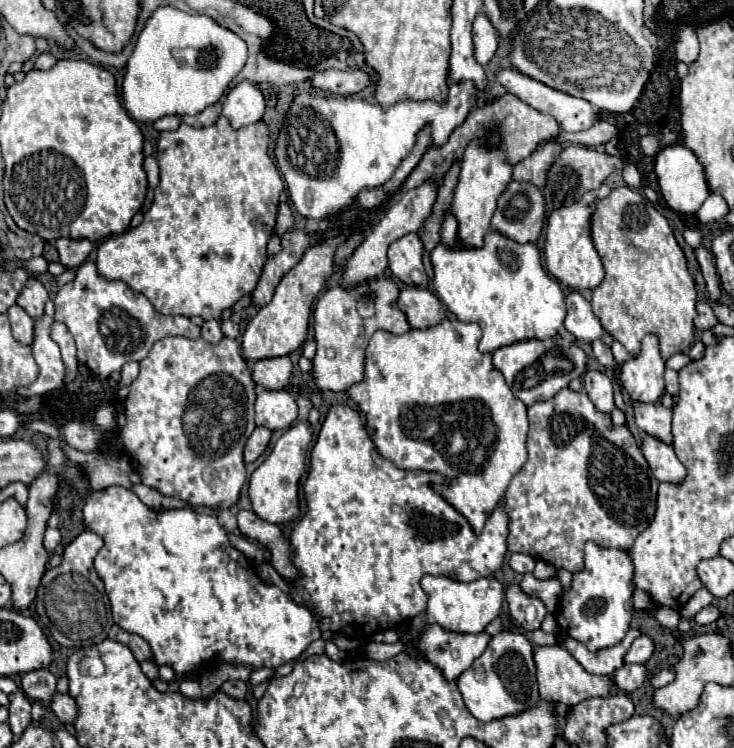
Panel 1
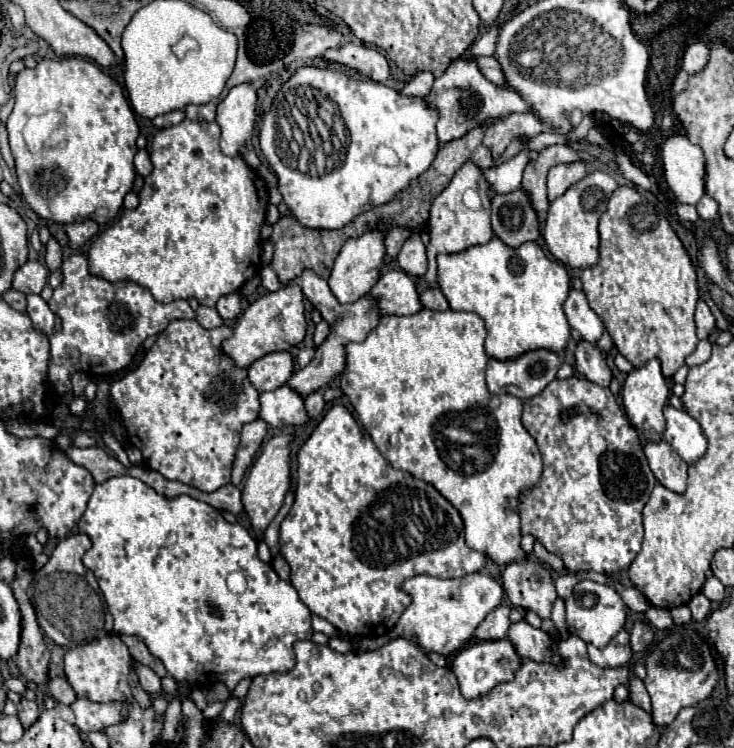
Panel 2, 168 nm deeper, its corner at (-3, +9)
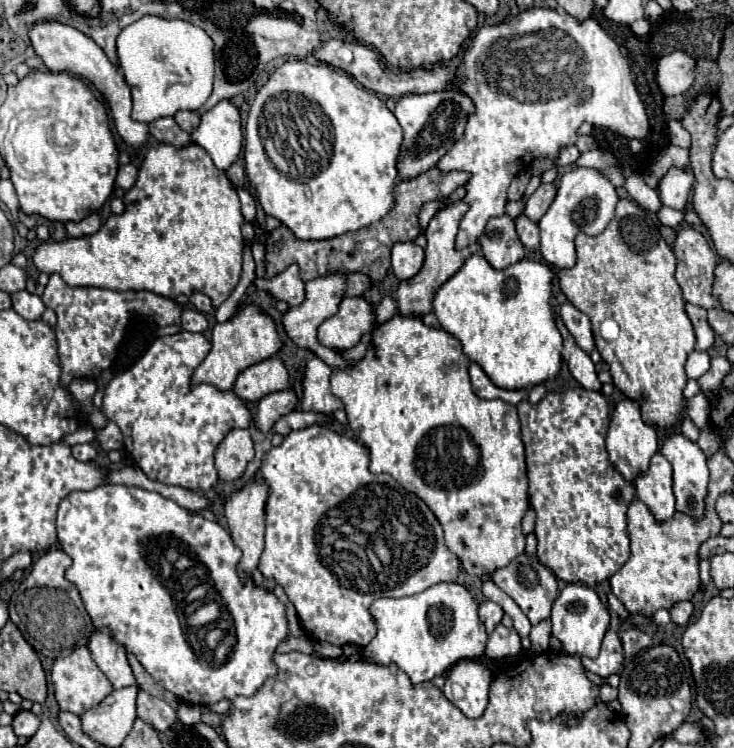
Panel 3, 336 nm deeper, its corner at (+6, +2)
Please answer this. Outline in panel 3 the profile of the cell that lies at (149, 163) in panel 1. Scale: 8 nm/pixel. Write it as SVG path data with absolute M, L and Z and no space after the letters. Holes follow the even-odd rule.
M127 163L119 169L119 175L117 175L117 187L121 189L131 189L135 185L135 179L137 179L137 167L133 163Z

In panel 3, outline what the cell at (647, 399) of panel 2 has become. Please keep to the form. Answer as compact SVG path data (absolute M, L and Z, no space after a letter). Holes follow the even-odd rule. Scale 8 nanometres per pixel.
M645 397L619 401L613 415L611 415L611 425L609 425L609 433L607 433L607 451L609 451L611 463L617 467L617 471L623 477L629 477L629 481L633 481L635 475L649 465L651 457L659 449L655 427L645 423L641 417L641 405L643 403L645 403Z

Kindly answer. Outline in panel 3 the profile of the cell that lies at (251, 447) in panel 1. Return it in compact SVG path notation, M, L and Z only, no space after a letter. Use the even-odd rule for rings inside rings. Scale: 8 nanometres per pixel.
M233 429L215 451L215 467L221 481L235 481L243 475L247 463L255 457L249 429Z

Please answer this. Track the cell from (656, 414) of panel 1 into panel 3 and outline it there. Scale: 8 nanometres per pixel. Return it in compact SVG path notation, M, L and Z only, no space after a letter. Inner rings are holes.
M669 429L663 439L661 453L667 457L667 461L673 467L673 491L675 491L675 499L677 499L677 511L699 517L705 507L703 501L705 501L705 489L707 489L707 481L709 481L707 457L705 457L703 449L695 441L687 439L683 433L679 433L677 429Z

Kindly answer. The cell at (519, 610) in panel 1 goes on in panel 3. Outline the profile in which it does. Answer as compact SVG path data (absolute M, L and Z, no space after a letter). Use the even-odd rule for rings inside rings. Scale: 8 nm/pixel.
M525 553L521 557L515 557L507 567L497 569L491 575L491 579L499 589L503 589L521 607L521 611L529 617L529 621L533 625L549 617L551 605L557 597L557 579L549 567L539 563L539 559L535 555L531 555L531 561L529 561L529 555L525 555Z

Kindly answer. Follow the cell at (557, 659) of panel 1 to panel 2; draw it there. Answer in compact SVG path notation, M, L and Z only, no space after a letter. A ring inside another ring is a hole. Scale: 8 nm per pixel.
M526 620L514 622L508 630L508 638L510 642L514 642L514 648L522 658L530 658L536 662L558 662L558 654L552 652L554 640L550 638L550 634L530 626Z

